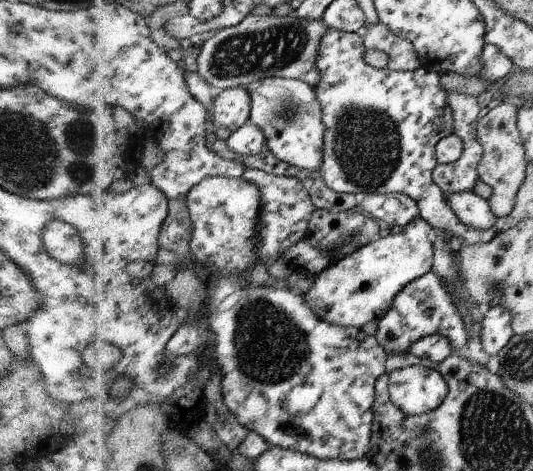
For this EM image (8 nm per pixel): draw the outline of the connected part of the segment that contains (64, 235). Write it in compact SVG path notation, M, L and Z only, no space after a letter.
M51 220L42 231L45 251L59 263L77 264L84 261L84 245L74 225L63 220Z

